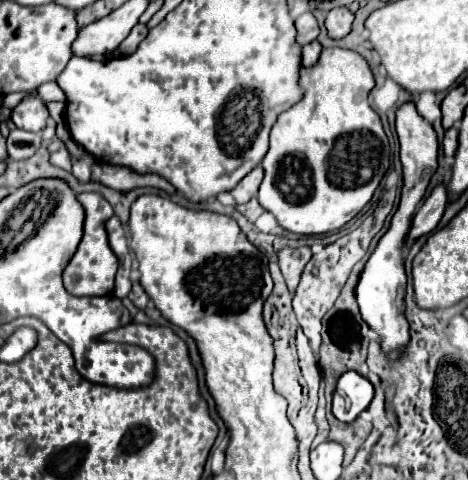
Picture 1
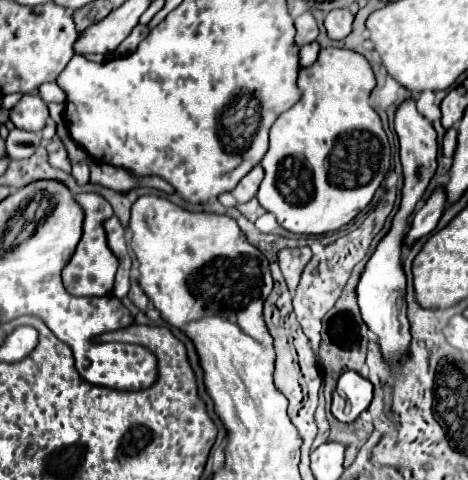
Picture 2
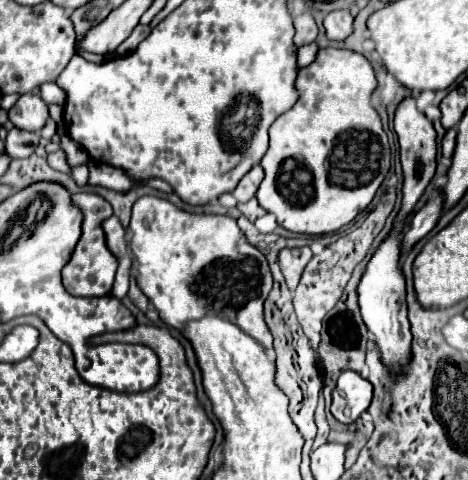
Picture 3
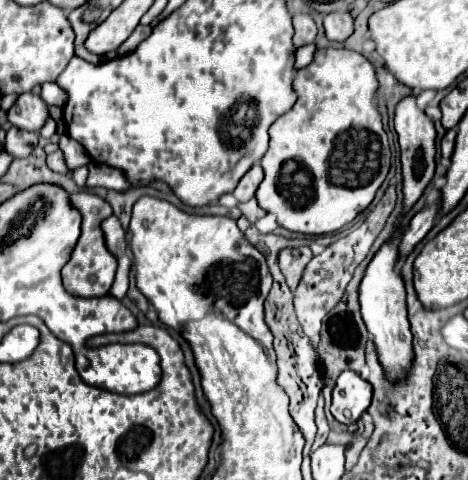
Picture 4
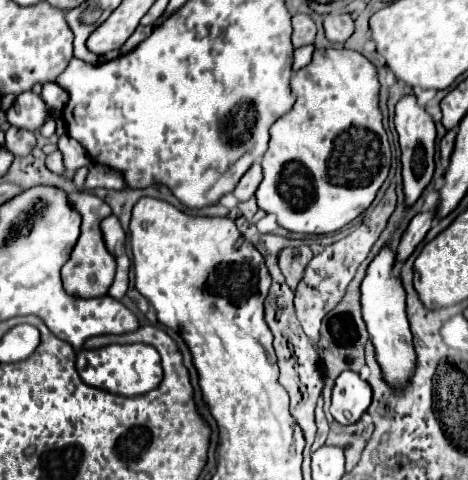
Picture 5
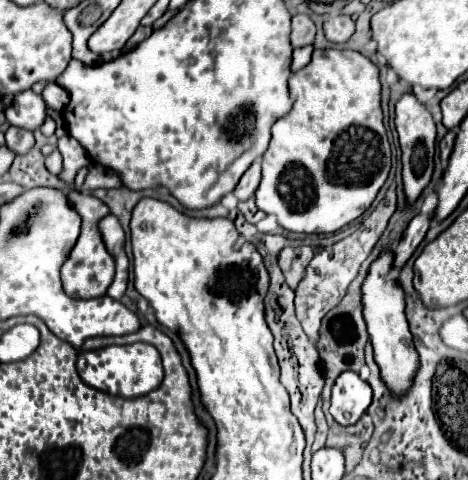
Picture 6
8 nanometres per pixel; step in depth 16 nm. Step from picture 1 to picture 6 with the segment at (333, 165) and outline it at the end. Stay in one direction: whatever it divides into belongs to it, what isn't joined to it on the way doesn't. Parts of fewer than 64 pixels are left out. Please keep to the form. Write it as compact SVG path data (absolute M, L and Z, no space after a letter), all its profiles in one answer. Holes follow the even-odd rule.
M326 48L326 50L314 50L312 54L312 62L308 66L304 66L302 70L292 74L290 80L290 92L294 96L294 106L292 110L282 116L280 120L276 120L276 124L272 126L272 140L270 140L270 148L266 150L266 154L262 156L262 182L256 190L256 206L260 210L264 210L266 214L274 214L278 218L278 224L290 232L300 232L300 234L330 234L340 230L342 226L350 224L352 220L356 220L376 198L378 190L382 188L382 184L388 178L390 172L390 144L388 144L388 136L382 124L382 110L380 110L380 80L378 80L378 68L360 52L354 50L344 50L344 48Z

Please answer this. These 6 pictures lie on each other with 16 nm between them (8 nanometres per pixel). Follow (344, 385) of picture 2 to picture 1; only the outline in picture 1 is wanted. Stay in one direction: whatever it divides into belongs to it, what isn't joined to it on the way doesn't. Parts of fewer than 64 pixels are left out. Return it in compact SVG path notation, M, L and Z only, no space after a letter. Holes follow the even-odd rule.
M348 370L340 376L338 386L334 390L332 414L340 422L352 422L362 410L370 406L372 398L374 398L374 386L370 384L370 380L354 370Z

